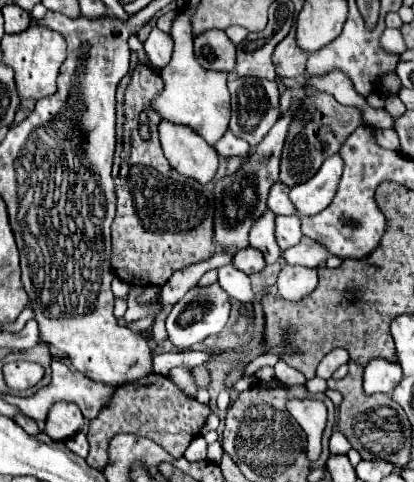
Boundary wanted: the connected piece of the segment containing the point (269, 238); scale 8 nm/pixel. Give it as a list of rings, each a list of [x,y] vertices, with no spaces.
[[[266,210],[250,228],[250,246],[262,250],[268,264],[274,264],[282,254],[282,250],[276,244],[274,222],[276,222],[276,214],[272,210]]]

